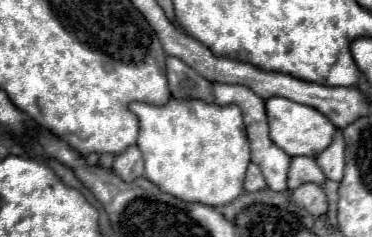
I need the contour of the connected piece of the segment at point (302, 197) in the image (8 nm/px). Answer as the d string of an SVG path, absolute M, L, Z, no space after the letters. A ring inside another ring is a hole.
M306 182L302 186L298 186L292 194L292 200L300 206L306 206L312 214L326 214L326 194L322 190L320 184L314 182Z

